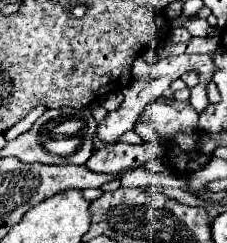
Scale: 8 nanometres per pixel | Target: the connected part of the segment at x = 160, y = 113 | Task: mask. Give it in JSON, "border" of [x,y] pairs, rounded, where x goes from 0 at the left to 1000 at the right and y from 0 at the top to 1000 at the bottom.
{"border":[[[656,424],[648,449],[621,465],[621,490],[674,506],[692,543],[714,551],[714,572],[740,576],[780,543],[841,547],[841,531],[868,523],[877,473],[850,449],[850,432],[762,449],[718,424]]]}

